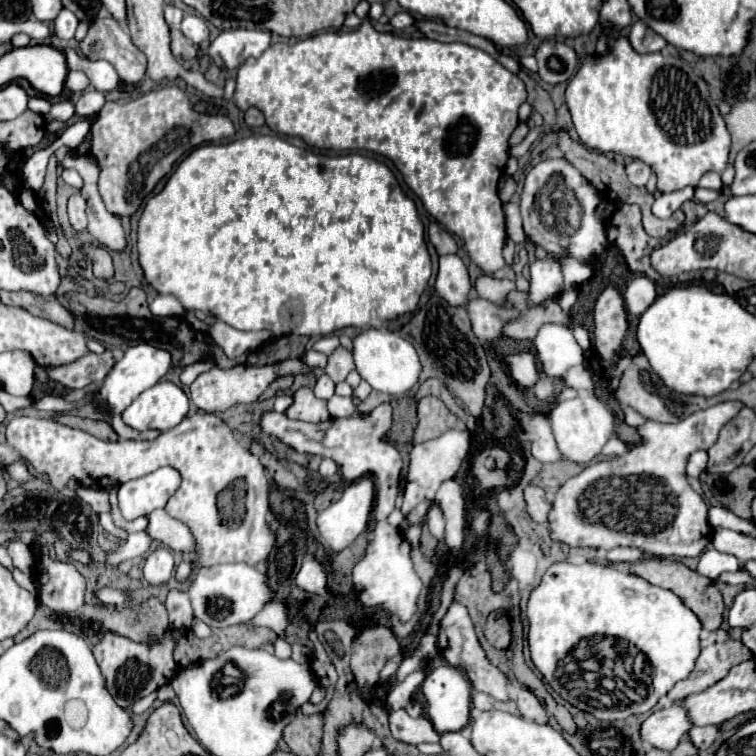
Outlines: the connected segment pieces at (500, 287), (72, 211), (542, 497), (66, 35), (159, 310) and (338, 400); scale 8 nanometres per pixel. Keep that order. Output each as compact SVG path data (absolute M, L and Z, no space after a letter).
M479 278L475 284L475 290L481 298L493 300L493 302L501 302L511 290L515 288L513 280L495 280L495 278Z
M79 192L73 194L67 202L67 216L69 216L69 222L75 232L83 232L87 228L85 208L87 208L87 200Z
M531 484L525 490L525 500L527 500L527 508L529 508L531 518L539 524L547 524L547 518L549 518L549 512L551 512L551 504L547 500L547 494L539 486Z
M63 8L63 10L59 12L59 16L53 20L53 32L55 32L57 38L71 40L71 38L75 36L75 28L77 28L77 24L79 24L77 16L75 16L71 10Z
M159 294L149 304L149 310L157 316L181 316L183 314L183 306L179 304L179 300L173 296L163 296L163 294Z
M333 396L327 402L327 410L331 414L331 418L351 418L357 416L357 408L351 404L351 398L343 398L343 396Z

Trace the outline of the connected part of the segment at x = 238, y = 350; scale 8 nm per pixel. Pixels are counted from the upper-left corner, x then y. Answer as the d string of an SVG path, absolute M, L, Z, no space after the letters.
M213 322L209 326L209 334L211 338L225 350L225 354L229 358L237 358L245 352L257 350L259 346L263 346L269 338L273 338L273 334L269 334L267 330L259 330L259 332L243 332L243 330L235 330L225 322Z

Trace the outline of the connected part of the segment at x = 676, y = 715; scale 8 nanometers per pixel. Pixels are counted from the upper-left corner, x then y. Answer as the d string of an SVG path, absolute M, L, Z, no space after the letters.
M675 704L671 708L663 708L653 712L641 726L641 736L655 748L673 750L681 738L687 738L693 728L685 706Z

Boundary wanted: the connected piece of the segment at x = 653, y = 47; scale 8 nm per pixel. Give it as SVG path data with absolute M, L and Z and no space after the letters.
M641 20L631 26L629 42L631 42L633 50L639 54L661 52L667 46L667 42L659 34L655 34L653 30L649 30L649 26L645 26L645 22L641 22Z

